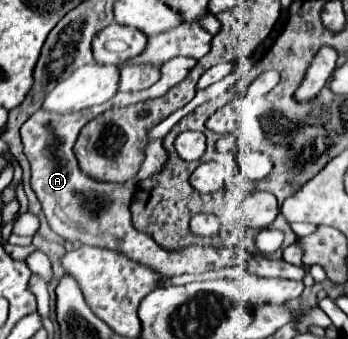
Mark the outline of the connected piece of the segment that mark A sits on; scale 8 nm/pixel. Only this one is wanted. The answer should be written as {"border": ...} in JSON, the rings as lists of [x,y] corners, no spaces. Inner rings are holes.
{"border":[[[175,57],[167,61],[161,69],[161,79],[149,87],[134,93],[117,93],[109,103],[103,103],[101,107],[89,107],[89,111],[75,111],[69,115],[53,113],[53,111],[37,111],[33,115],[33,127],[31,119],[21,127],[21,139],[25,145],[25,155],[31,163],[31,187],[43,207],[43,213],[47,217],[49,227],[61,235],[63,239],[71,241],[81,241],[83,245],[93,245],[93,247],[103,247],[103,249],[113,249],[119,253],[129,255],[133,261],[145,263],[147,267],[153,267],[153,271],[173,277],[173,275],[183,275],[183,273],[205,273],[211,269],[219,267],[231,267],[231,265],[245,265],[251,273],[259,277],[283,277],[283,279],[303,279],[305,271],[303,267],[291,265],[285,259],[267,259],[261,255],[251,255],[245,249],[229,249],[229,247],[203,247],[203,245],[187,245],[179,251],[171,251],[165,247],[159,247],[147,233],[137,231],[131,223],[131,199],[133,191],[139,181],[153,177],[159,173],[165,163],[167,163],[167,151],[163,147],[163,139],[153,141],[146,148],[145,163],[137,175],[137,179],[127,185],[127,183],[103,183],[97,181],[89,175],[85,175],[79,165],[73,151],[73,145],[77,141],[79,131],[83,125],[87,125],[91,119],[107,111],[109,107],[127,107],[127,105],[137,104],[140,101],[147,101],[165,95],[165,85],[177,85],[187,77],[187,73],[197,65],[197,59],[193,57]],[[69,147],[71,151],[65,151]]]}

